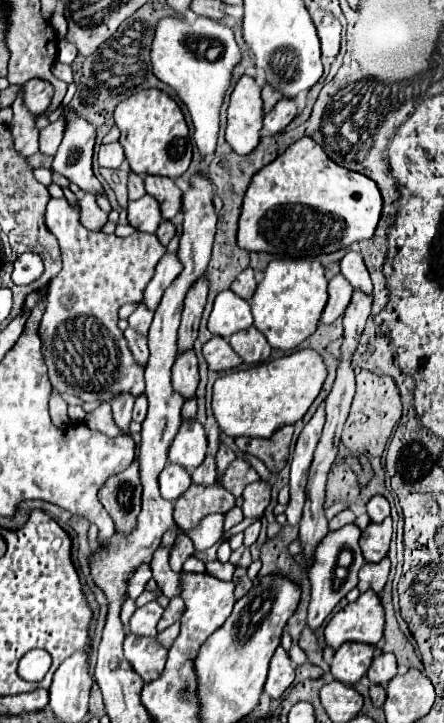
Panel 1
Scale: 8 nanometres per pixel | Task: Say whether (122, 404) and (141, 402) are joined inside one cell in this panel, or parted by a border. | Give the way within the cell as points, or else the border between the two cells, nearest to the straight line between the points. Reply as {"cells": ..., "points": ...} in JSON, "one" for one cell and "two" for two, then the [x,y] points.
{"cells":"two","points":[[132,421],[132,412],[135,404],[135,397]]}

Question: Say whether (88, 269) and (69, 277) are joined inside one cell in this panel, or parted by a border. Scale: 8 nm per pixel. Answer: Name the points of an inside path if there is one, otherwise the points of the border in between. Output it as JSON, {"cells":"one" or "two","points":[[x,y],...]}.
{"cells":"one","points":[[68,271]]}

